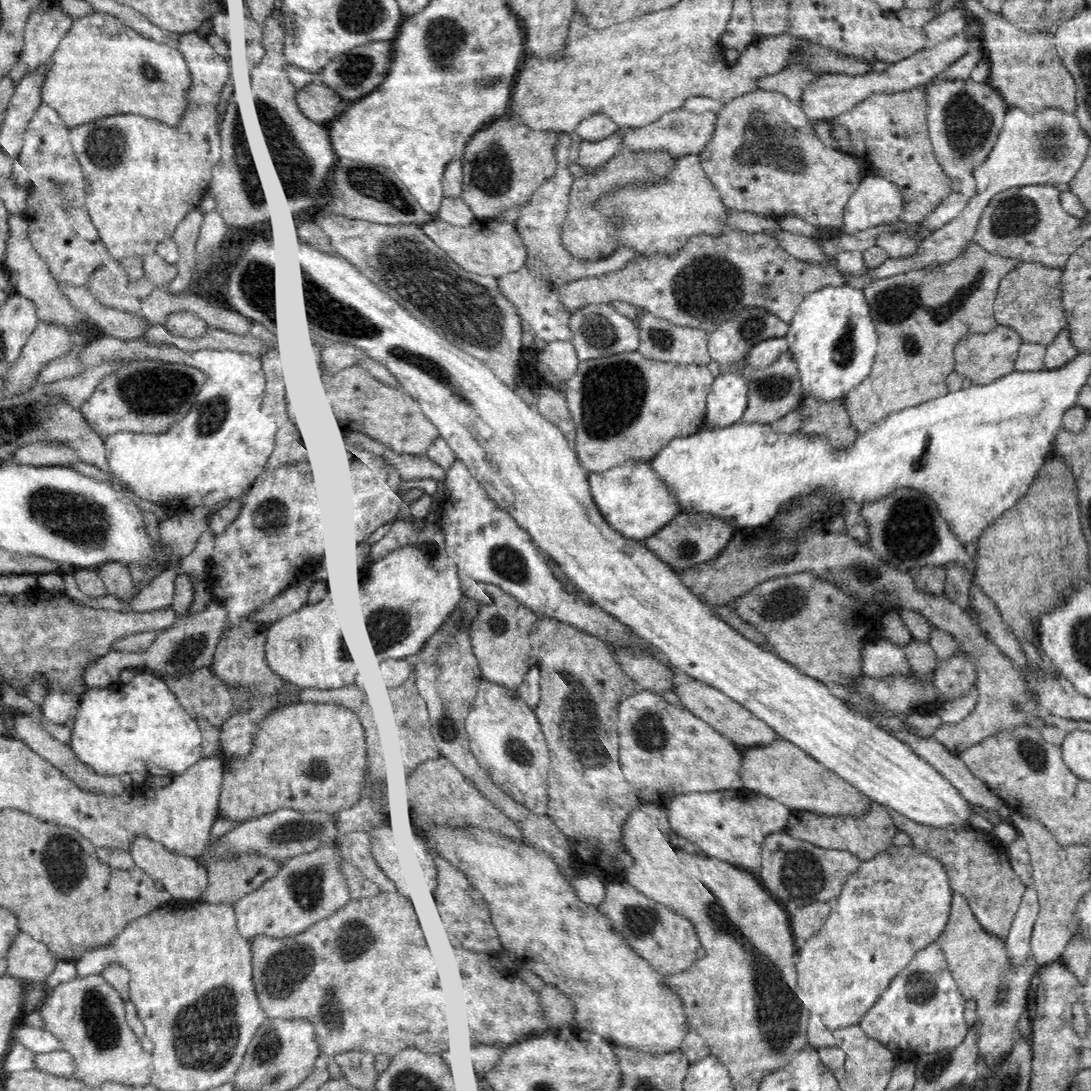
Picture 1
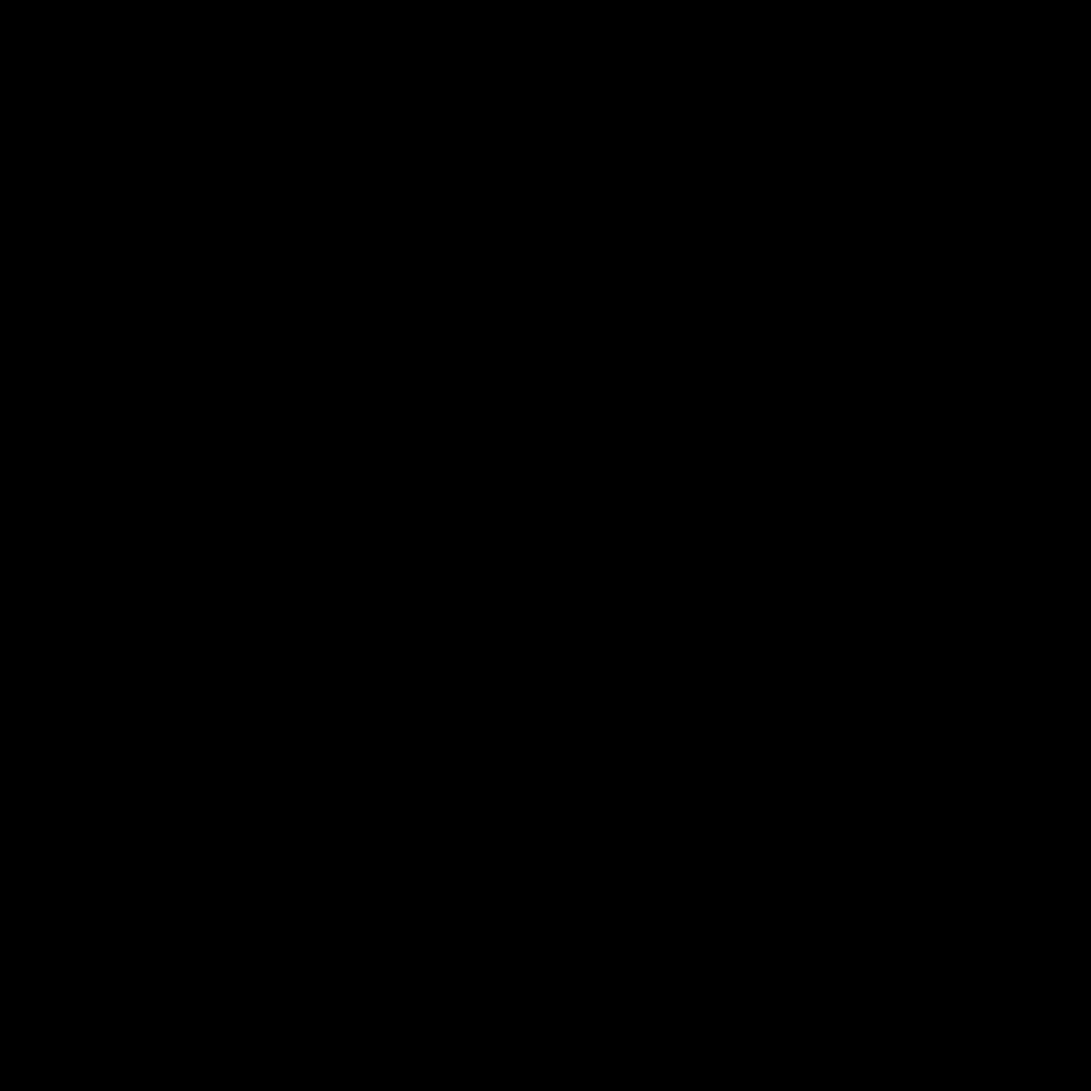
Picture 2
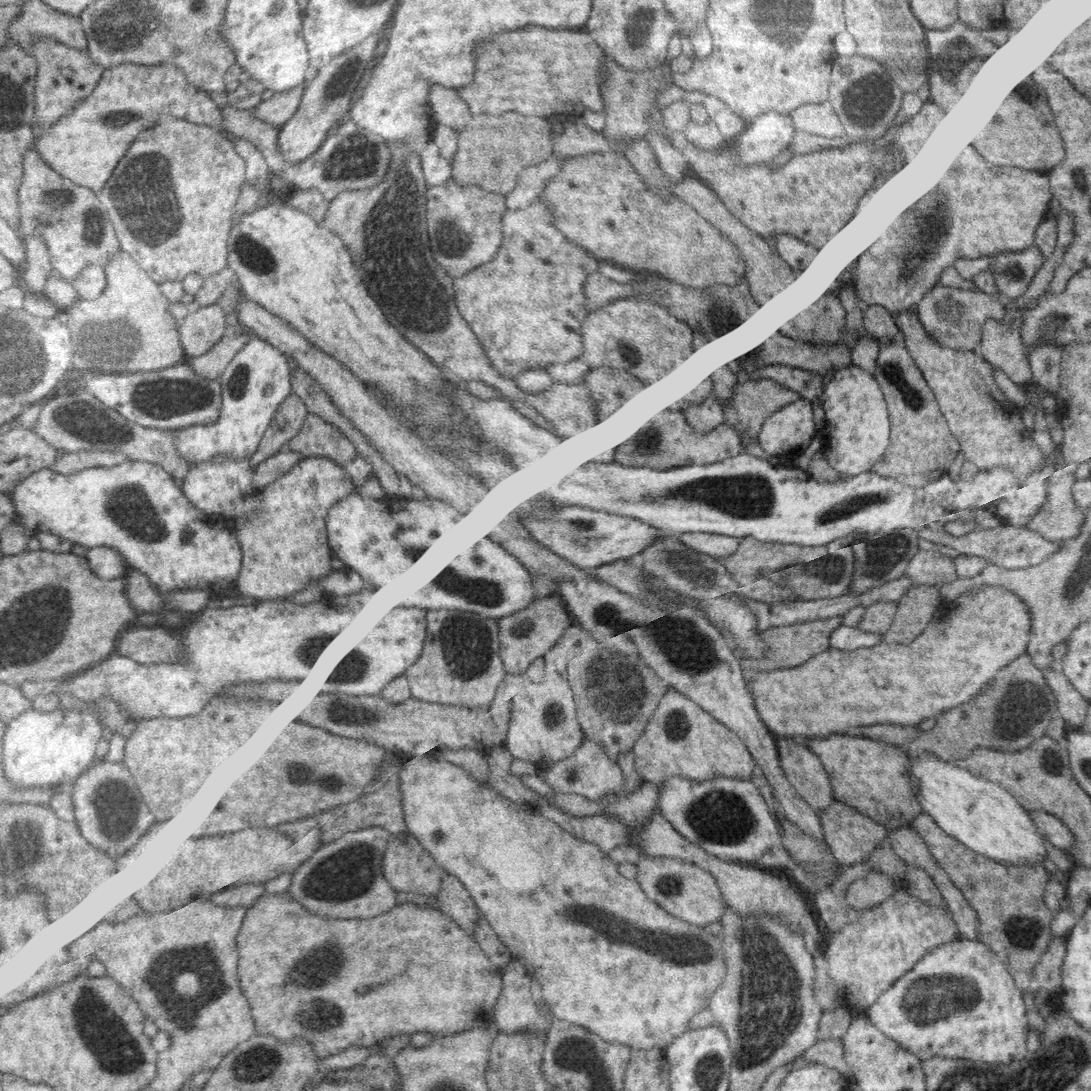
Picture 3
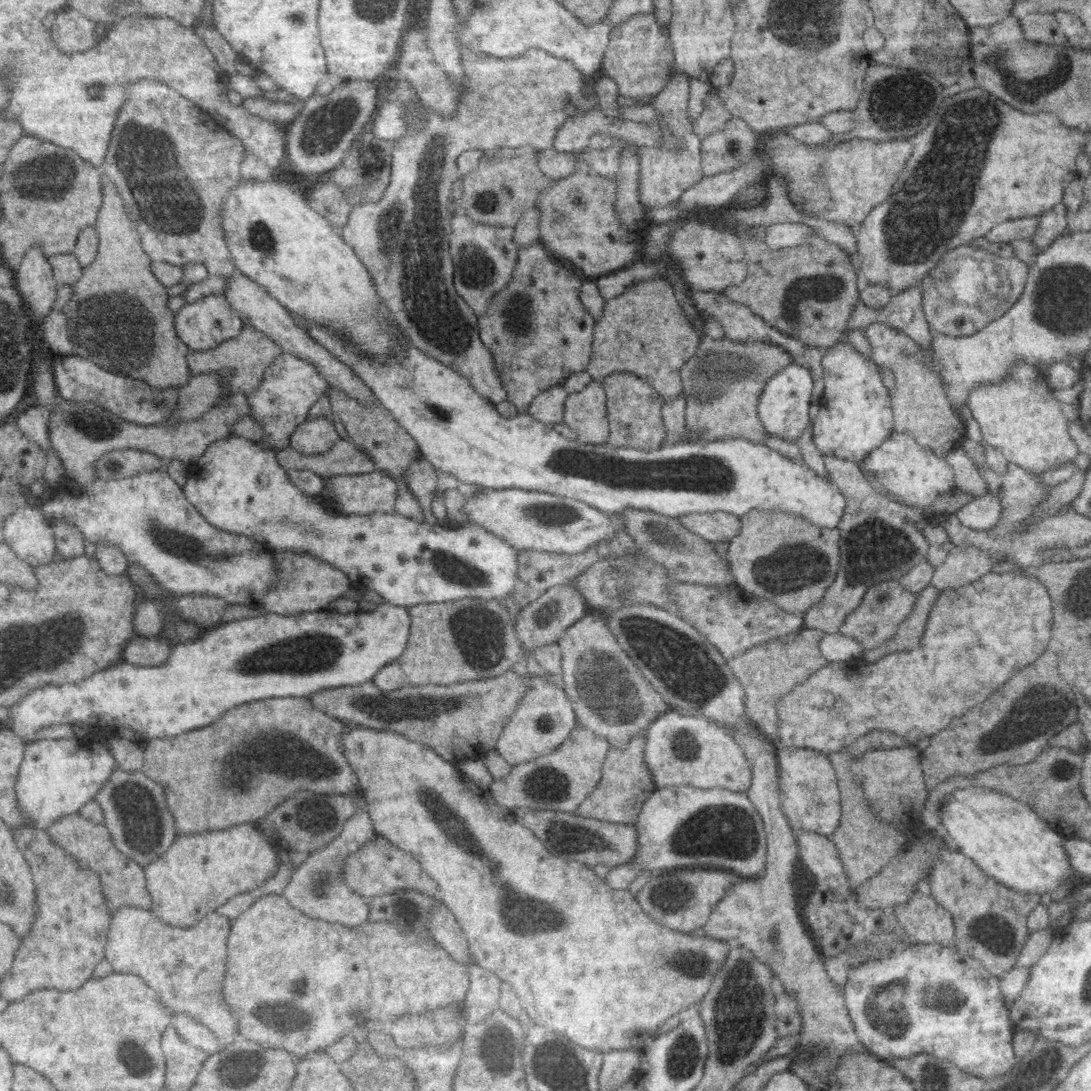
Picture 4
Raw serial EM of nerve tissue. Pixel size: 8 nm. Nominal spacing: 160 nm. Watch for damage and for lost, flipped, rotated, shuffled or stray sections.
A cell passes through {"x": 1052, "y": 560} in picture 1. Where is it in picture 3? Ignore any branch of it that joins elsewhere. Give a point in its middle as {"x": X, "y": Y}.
{"x": 1075, "y": 584}

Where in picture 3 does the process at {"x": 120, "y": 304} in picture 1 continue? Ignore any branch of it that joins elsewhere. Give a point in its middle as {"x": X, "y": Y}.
{"x": 90, "y": 283}

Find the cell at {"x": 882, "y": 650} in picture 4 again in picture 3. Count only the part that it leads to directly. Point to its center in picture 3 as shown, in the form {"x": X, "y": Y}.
{"x": 913, "y": 616}

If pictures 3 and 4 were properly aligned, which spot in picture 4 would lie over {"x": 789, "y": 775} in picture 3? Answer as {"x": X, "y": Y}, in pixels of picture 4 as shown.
{"x": 790, "y": 789}

